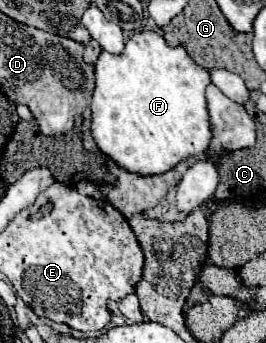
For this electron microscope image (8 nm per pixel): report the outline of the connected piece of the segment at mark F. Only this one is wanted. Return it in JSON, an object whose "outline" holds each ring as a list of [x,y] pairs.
{"outline":[[[135,32],[125,44],[121,54],[101,52],[95,62],[95,92],[91,100],[91,134],[109,158],[113,158],[125,170],[151,176],[163,174],[177,166],[181,160],[201,156],[207,152],[211,130],[205,102],[205,88],[211,84],[211,74],[195,66],[185,46],[169,46],[159,32]]]}

